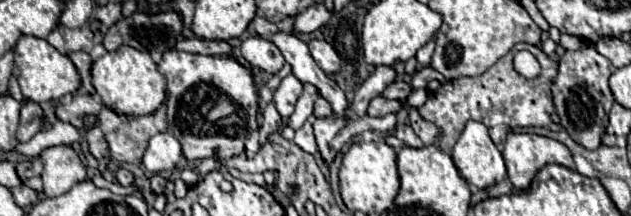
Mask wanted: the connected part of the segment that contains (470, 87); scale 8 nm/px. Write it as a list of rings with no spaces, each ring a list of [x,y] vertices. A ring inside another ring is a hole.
[[[518,43],[496,65],[492,65],[482,75],[460,77],[460,79],[444,83],[440,89],[428,93],[428,101],[418,111],[426,121],[432,121],[438,125],[438,129],[440,129],[438,147],[444,153],[450,153],[450,149],[454,147],[466,121],[470,121],[470,119],[484,123],[490,131],[492,141],[502,151],[510,129],[514,129],[514,127],[548,127],[552,123],[550,115],[554,111],[554,101],[552,101],[550,85],[554,83],[556,73],[558,73],[558,63],[552,61],[540,47],[528,45],[528,43]],[[520,49],[528,49],[540,61],[542,71],[536,79],[526,79],[514,69],[512,59]]]

